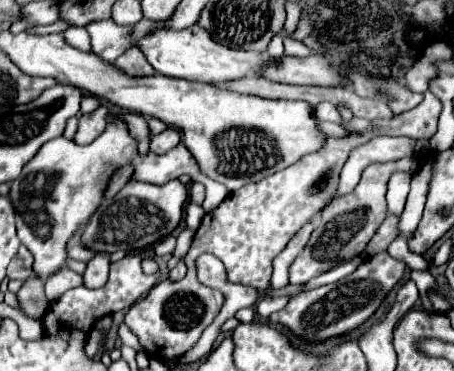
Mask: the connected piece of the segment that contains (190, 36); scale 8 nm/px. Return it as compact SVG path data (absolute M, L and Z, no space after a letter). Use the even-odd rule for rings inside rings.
M192 25L180 31L174 29L158 29L152 35L144 37L138 47L144 51L150 65L160 75L186 79L186 81L200 81L200 83L226 83L236 81L242 77L260 77L266 67L278 65L280 57L270 57L268 53L260 51L238 51L224 47L212 39L212 35L202 29L200 25Z

